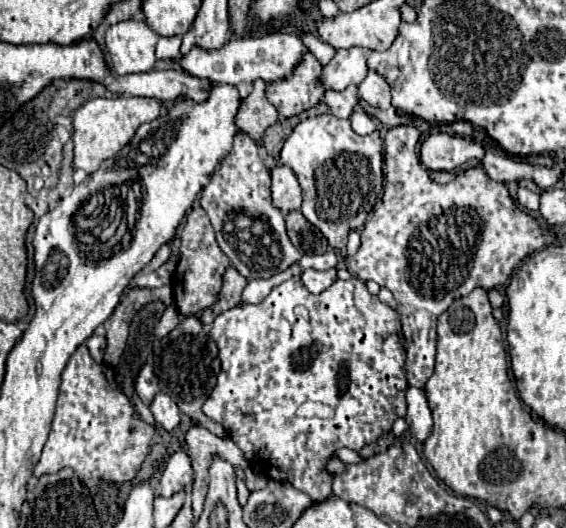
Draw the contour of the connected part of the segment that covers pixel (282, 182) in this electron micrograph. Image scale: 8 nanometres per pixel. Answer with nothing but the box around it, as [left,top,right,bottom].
[272,166,302,214]

